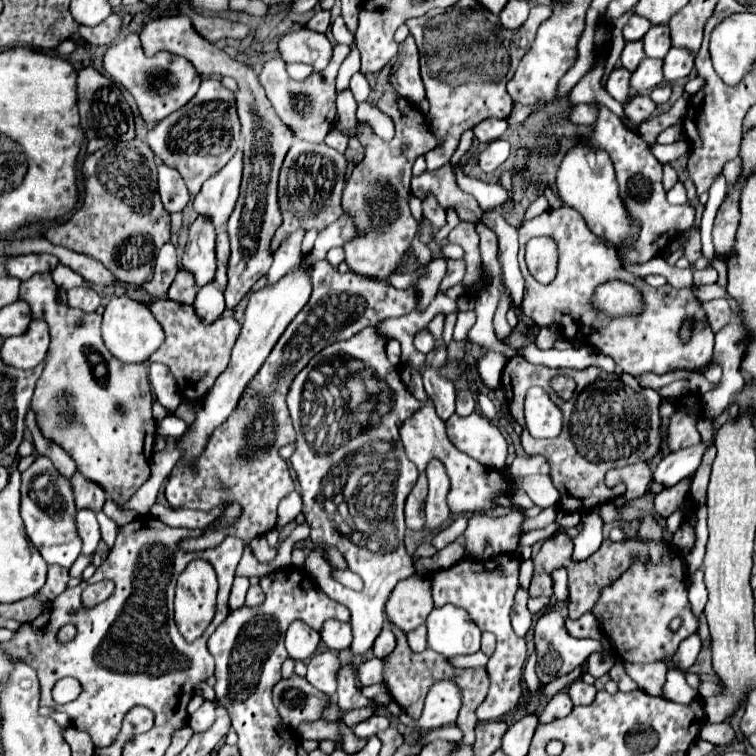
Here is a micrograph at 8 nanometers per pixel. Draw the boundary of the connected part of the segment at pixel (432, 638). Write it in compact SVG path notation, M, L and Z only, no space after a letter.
M453 604L433 608L425 624L427 646L445 658L479 652L481 630L463 608Z

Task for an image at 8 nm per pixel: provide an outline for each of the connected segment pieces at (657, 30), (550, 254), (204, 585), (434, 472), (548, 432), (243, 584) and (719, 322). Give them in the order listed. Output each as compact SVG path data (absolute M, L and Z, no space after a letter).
M651 26L649 32L643 36L645 56L647 58L663 58L665 52L671 48L671 36L667 26Z
M536 237L527 242L527 268L541 284L549 284L557 276L557 244L548 237Z
M193 560L179 576L175 588L175 624L185 640L191 643L197 640L205 628L211 624L215 614L215 596L217 596L217 576L207 560Z
M429 460L427 464L427 478L429 478L429 496L425 502L425 516L427 528L439 528L447 524L451 512L447 508L447 474L439 460Z
M531 388L525 398L525 422L533 438L555 438L561 432L563 414L541 388Z
M235 578L235 584L231 588L231 594L229 594L229 606L231 610L237 610L241 606L245 606L245 592L249 588L249 580L247 578Z
M727 300L703 302L703 308L707 312L707 322L713 328L713 332L719 332L731 320L731 314L733 314L729 304L727 304Z

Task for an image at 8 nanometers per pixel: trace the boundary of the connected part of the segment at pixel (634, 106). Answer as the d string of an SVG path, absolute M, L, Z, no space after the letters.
M637 94L637 96L633 96L631 102L625 106L625 114L627 114L627 118L629 118L635 126L639 126L641 122L645 122L645 120L653 114L655 108L657 108L657 104L655 104L649 96Z

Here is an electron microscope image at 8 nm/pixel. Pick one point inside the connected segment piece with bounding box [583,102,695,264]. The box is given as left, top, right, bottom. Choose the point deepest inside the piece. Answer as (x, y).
(639, 175)

